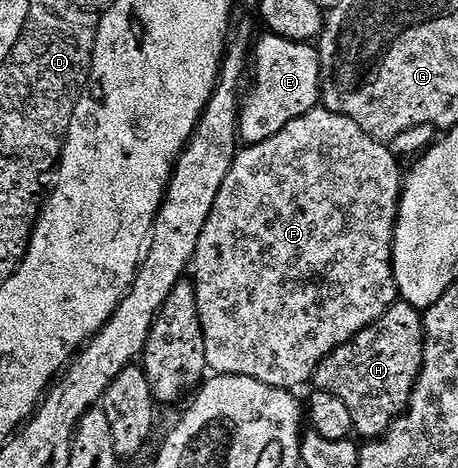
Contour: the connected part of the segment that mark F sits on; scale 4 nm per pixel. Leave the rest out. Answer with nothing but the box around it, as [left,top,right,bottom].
[192,105,404,389]

